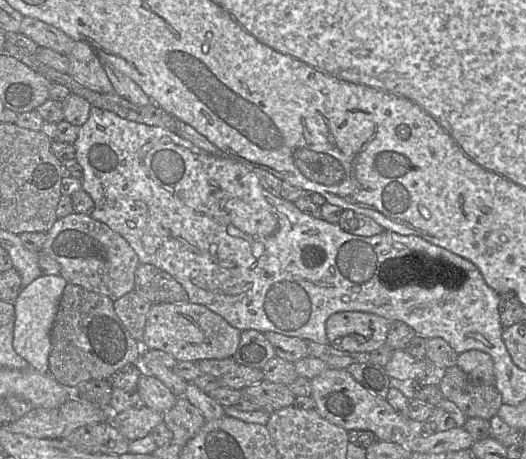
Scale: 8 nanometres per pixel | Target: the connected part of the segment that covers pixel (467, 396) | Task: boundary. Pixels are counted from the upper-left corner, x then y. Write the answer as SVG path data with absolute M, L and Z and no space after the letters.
M458 365L446 369L439 388L444 398L454 402L467 418L490 420L503 404L494 384L471 377Z

